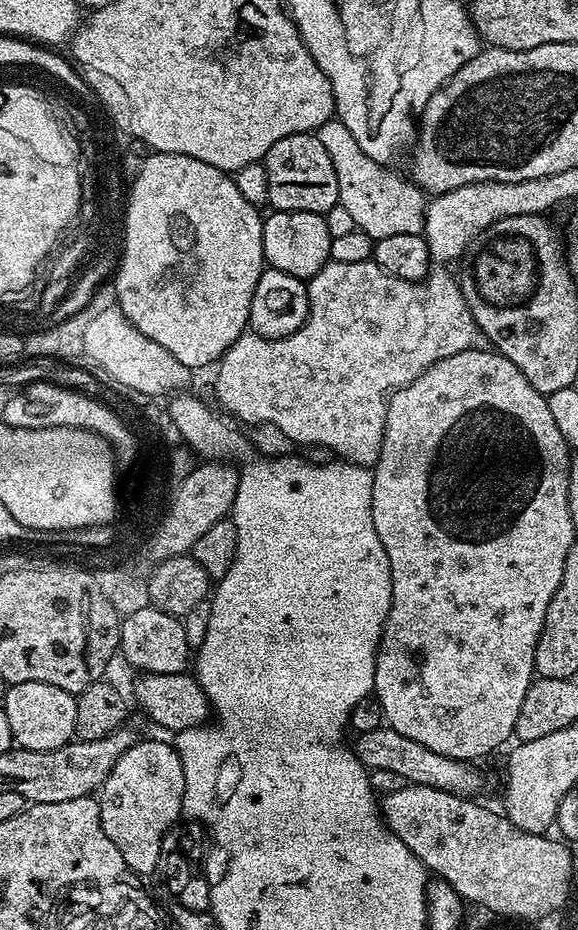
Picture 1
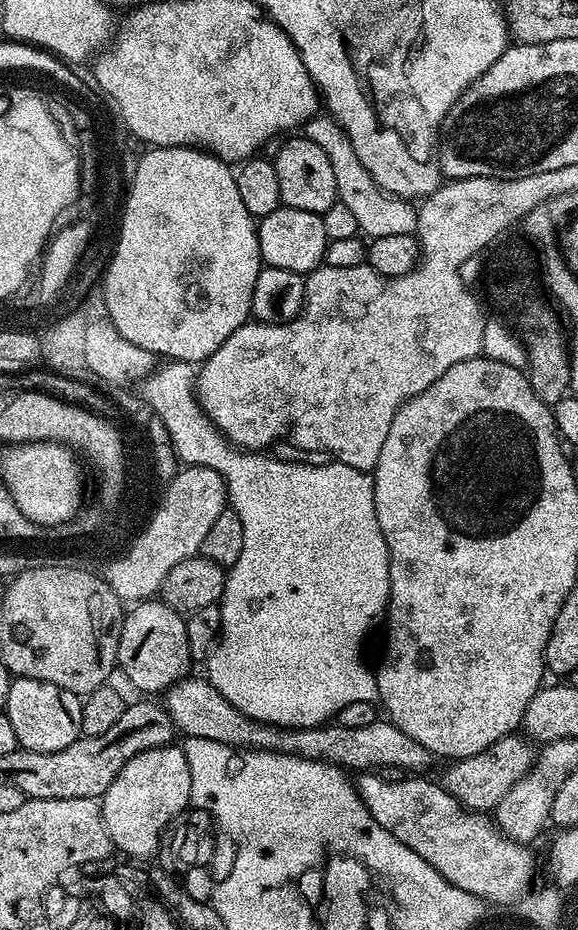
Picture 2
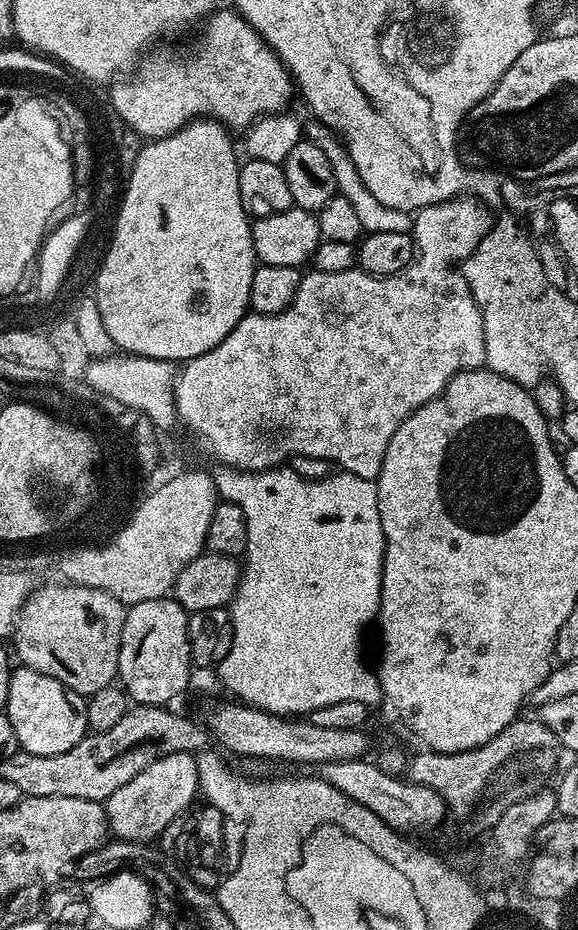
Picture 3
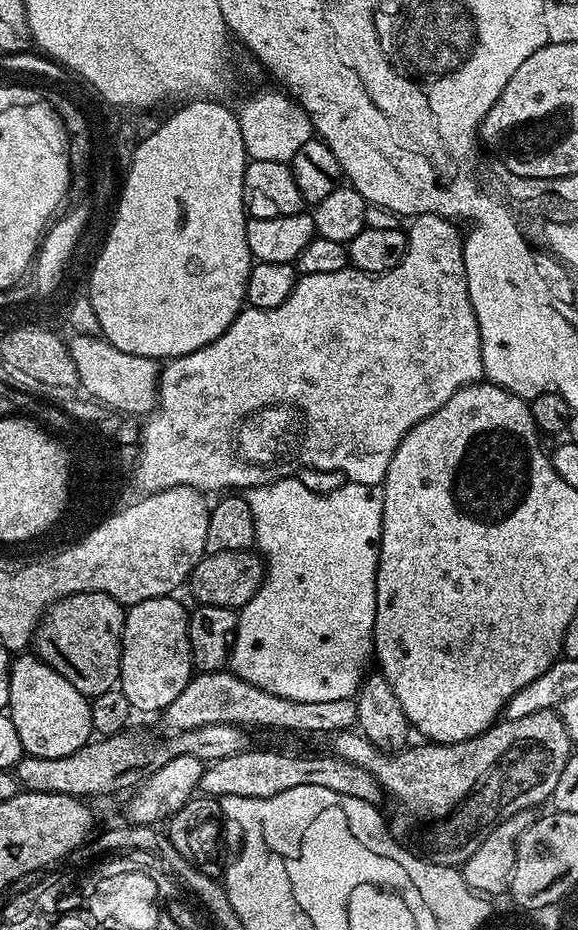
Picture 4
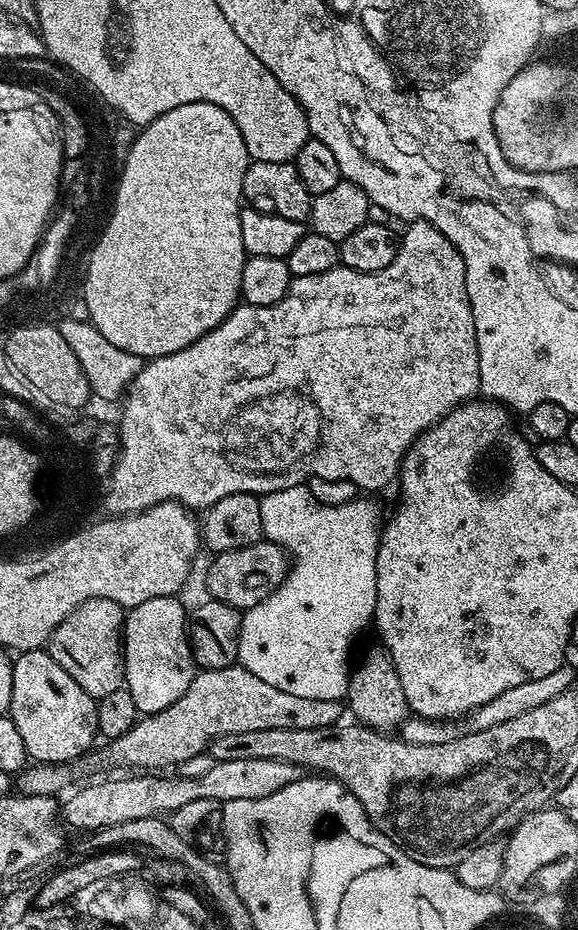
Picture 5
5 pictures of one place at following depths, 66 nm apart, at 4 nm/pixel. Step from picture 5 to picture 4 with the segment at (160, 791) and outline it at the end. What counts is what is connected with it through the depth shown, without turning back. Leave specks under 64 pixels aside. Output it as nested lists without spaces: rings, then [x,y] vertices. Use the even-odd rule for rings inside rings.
[[[253,746],[242,754],[230,754],[230,758],[218,758],[205,767],[198,788],[205,796],[223,798],[270,798],[282,794],[282,790],[294,790],[294,786],[322,786],[334,790],[334,794],[346,794],[362,802],[379,805],[382,800],[380,784],[362,766],[346,762],[335,754],[328,756],[291,756],[288,752],[271,752],[268,748]]]

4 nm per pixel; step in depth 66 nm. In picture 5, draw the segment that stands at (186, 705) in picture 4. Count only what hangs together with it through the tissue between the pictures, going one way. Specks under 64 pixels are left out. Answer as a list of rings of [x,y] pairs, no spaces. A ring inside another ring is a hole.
[[[233,666],[230,668],[223,668],[222,670],[208,670],[201,669],[197,671],[194,679],[191,680],[190,686],[186,688],[186,693],[182,694],[182,697],[178,698],[178,701],[174,702],[173,706],[168,706],[165,710],[156,711],[149,713],[144,717],[141,717],[137,723],[126,732],[126,734],[119,736],[118,738],[105,743],[104,747],[100,750],[95,749],[92,753],[89,753],[84,762],[92,768],[106,768],[108,766],[122,766],[128,764],[130,766],[136,766],[138,770],[162,770],[164,766],[178,766],[190,757],[198,755],[200,752],[205,751],[216,736],[221,736],[222,734],[236,734],[238,730],[318,730],[319,728],[325,728],[331,724],[341,723],[342,714],[345,715],[346,708],[343,703],[339,700],[327,700],[326,698],[298,698],[298,694],[289,694],[286,690],[278,690],[278,686],[270,686],[270,682],[262,682],[262,678],[257,678],[256,675],[250,674],[250,670],[239,666]]]

